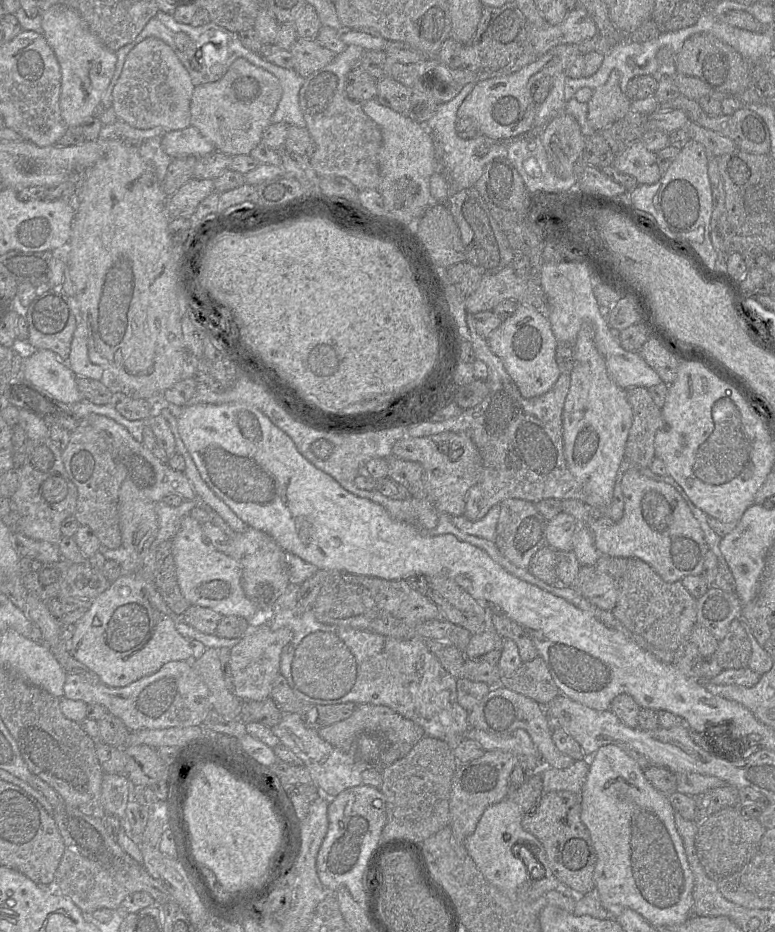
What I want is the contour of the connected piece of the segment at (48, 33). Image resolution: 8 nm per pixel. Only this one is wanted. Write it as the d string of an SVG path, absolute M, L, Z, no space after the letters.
M53 5L40 15L42 17L42 34L53 49L61 69L59 105L62 119L67 127L79 127L86 119L97 115L101 99L109 85L117 63L116 52L106 48L89 30L86 22L81 16L75 10L65 5Z

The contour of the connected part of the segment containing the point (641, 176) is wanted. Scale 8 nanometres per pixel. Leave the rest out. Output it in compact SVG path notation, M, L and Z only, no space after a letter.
M641 140L616 155L612 166L635 178L639 185L654 184L662 176L656 162L656 153L647 150Z

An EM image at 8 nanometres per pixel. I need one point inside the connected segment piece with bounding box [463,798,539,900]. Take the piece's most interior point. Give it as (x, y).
(499, 845)

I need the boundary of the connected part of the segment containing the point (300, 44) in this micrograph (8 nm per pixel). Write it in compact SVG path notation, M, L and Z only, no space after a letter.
M297 38L290 52L294 58L293 69L303 78L331 63L336 56L315 39Z

